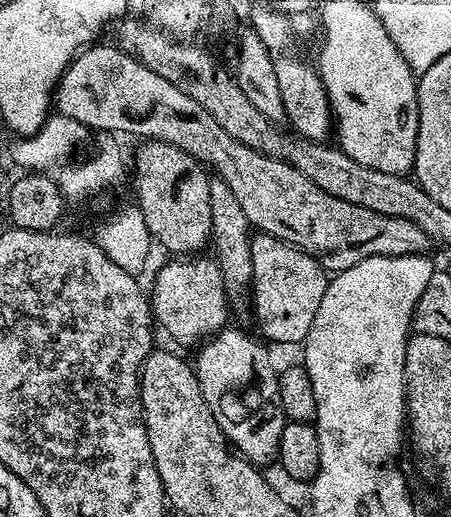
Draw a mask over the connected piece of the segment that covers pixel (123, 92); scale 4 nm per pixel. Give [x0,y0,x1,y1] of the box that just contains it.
[54,44,430,272]

